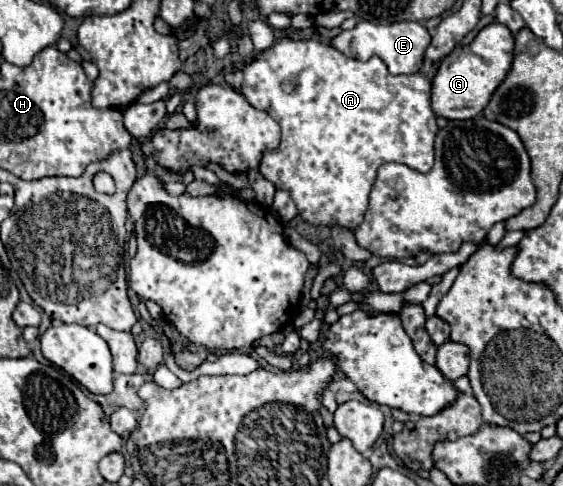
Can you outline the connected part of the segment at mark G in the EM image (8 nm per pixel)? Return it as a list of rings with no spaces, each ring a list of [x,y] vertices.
[[[500,23],[486,25],[466,47],[456,47],[440,61],[432,79],[432,109],[444,119],[472,119],[484,111],[494,89],[504,81],[514,57],[514,35]]]

